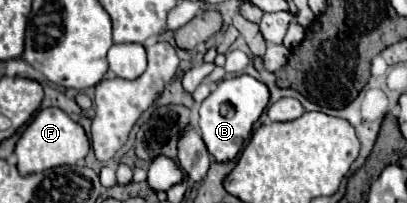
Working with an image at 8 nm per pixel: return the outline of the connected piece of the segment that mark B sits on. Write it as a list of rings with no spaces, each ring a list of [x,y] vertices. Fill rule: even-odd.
[[[247,74],[221,80],[217,84],[217,88],[201,102],[201,106],[199,106],[199,130],[201,130],[201,136],[203,136],[207,150],[211,152],[211,156],[217,162],[229,162],[241,152],[245,140],[251,138],[253,124],[263,114],[267,102],[269,102],[267,86],[259,80],[255,80],[253,76],[247,76]]]

